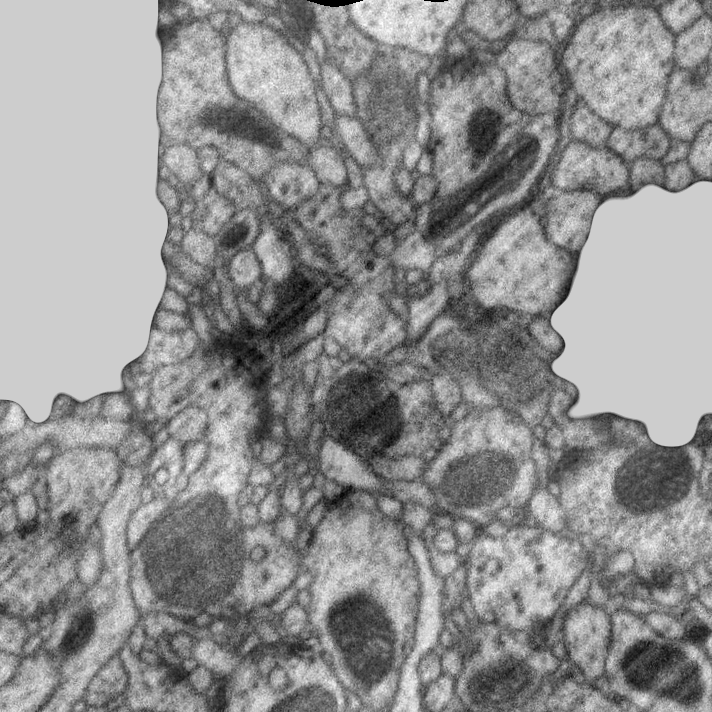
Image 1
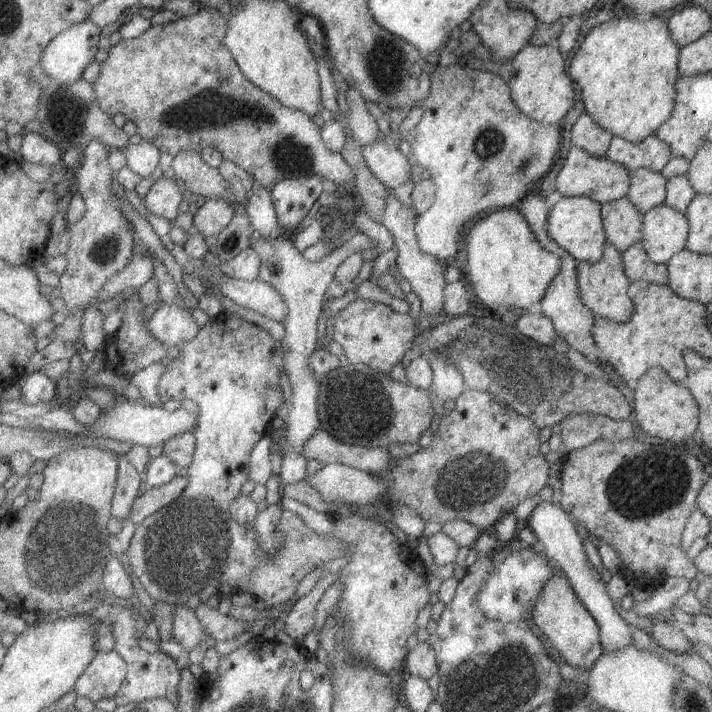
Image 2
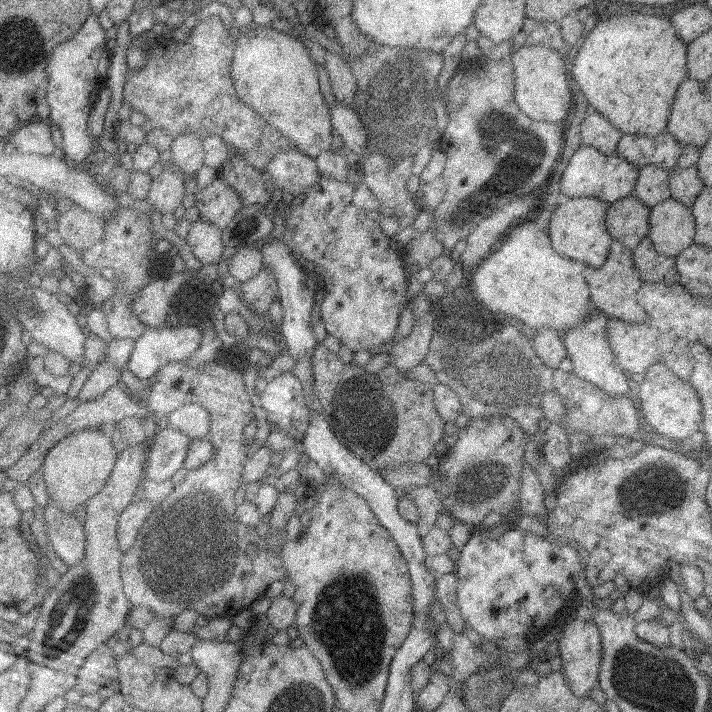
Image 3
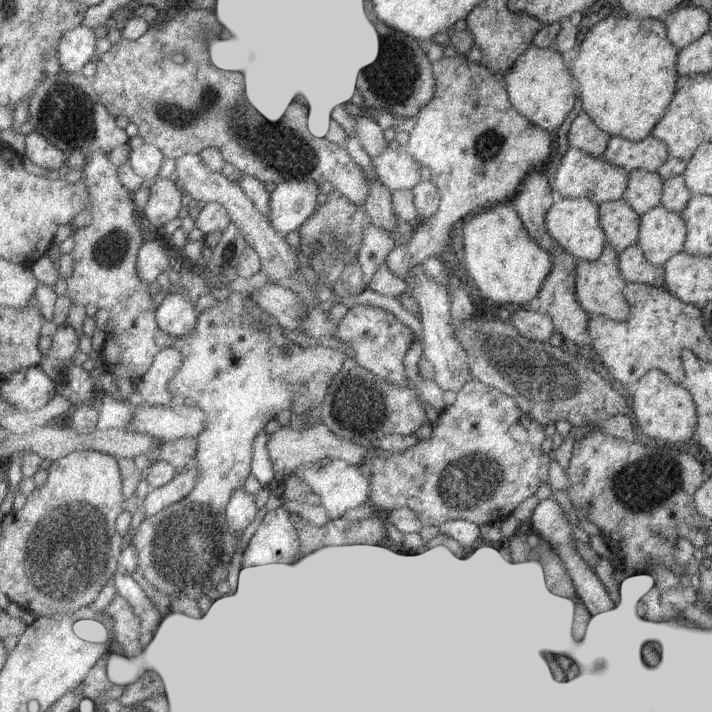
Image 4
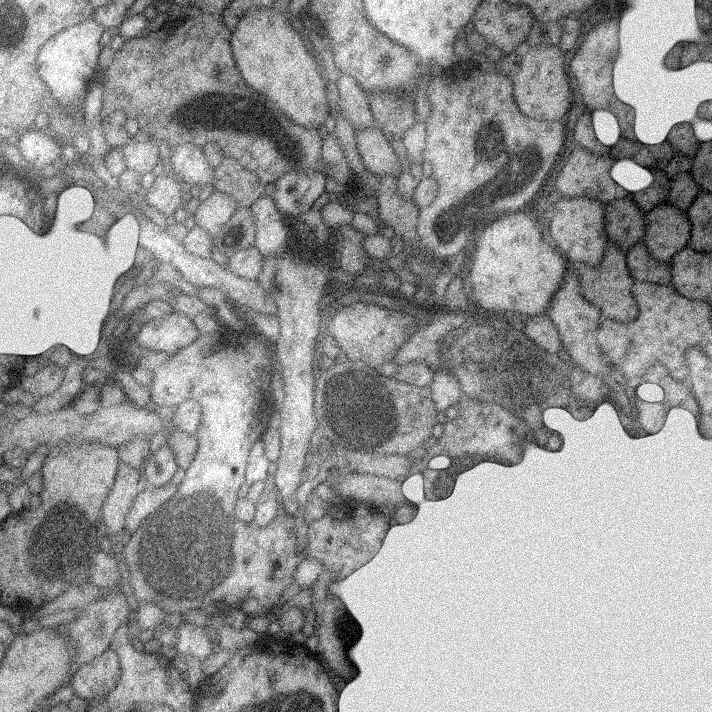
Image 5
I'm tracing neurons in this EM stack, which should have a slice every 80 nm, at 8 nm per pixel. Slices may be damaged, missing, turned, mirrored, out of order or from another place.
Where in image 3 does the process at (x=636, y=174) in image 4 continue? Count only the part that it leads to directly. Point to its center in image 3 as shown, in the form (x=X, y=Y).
(x=652, y=187)

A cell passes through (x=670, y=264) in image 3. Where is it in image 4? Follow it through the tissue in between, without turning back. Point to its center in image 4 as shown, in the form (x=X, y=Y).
(x=634, y=268)

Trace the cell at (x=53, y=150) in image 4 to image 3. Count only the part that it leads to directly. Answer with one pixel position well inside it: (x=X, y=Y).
(x=35, y=139)

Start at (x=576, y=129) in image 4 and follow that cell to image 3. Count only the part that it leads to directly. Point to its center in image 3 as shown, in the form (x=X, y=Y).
(x=598, y=132)

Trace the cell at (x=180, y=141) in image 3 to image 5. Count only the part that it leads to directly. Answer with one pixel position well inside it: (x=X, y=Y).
(x=189, y=162)

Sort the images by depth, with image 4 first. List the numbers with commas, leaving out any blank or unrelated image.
4, 2, 5, 1, 3

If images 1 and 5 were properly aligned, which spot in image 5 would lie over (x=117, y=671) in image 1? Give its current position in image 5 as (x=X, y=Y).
(x=107, y=663)

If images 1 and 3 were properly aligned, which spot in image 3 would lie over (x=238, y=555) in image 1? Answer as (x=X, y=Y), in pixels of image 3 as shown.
(x=232, y=551)

